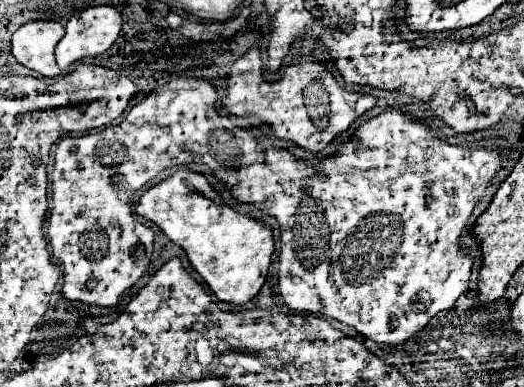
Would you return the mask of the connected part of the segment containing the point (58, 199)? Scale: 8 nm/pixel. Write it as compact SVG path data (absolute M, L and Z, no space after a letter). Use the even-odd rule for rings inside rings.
M174 78L162 90L148 94L140 104L136 104L128 112L128 116L124 118L124 122L120 126L112 126L112 128L100 130L96 134L86 134L86 136L80 136L80 138L64 138L56 146L56 160L54 160L54 170L52 170L52 216L48 220L48 238L50 238L50 244L60 244L60 268L62 268L62 274L64 274L62 294L68 300L78 300L78 302L92 304L92 306L108 306L108 308L112 308L112 306L118 304L120 296L130 286L134 286L138 282L138 278L146 272L146 268L148 268L148 264L151 261L154 250L154 232L152 228L140 224L138 218L131 214L130 204L132 204L132 200L126 202L126 194L130 196L130 194L138 192L146 182L156 178L162 170L166 170L170 166L184 166L184 164L204 164L204 166L208 166L210 174L216 176L232 192L232 196L238 202L254 204L256 208L260 208L264 212L264 216L276 218L278 228L280 228L278 288L280 288L284 304L294 312L324 314L326 318L334 318L334 320L338 320L342 324L348 324L358 334L362 334L362 336L366 336L366 338L370 338L370 340L374 340L378 344L402 346L410 338L414 338L416 332L420 332L430 322L430 318L434 314L438 314L442 310L450 310L454 306L454 302L468 290L472 256L468 256L466 252L460 250L460 236L462 236L462 230L464 230L474 206L478 204L480 194L484 194L486 186L490 184L494 174L500 170L500 152L498 150L488 150L488 148L464 150L464 148L458 148L458 146L450 146L450 144L438 140L436 136L432 136L432 130L424 122L410 120L400 110L386 110L380 116L372 118L370 122L362 124L356 130L354 138L342 144L342 154L340 156L324 158L324 160L320 160L320 164L308 166L306 162L296 160L288 150L278 150L278 148L270 146L260 130L236 128L234 138L232 138L230 130L218 130L218 116L216 116L216 110L214 110L216 100L218 100L216 88L210 82L194 80L194 78Z

